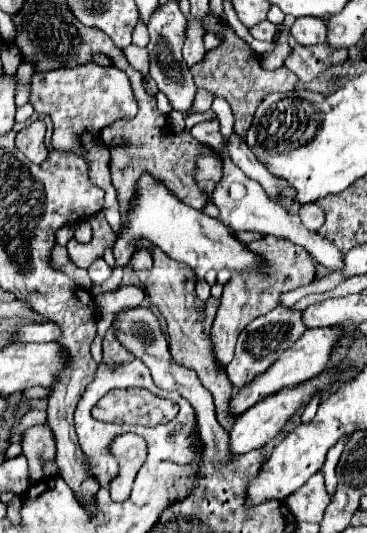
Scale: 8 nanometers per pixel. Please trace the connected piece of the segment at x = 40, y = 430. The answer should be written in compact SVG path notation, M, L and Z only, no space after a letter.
M47 424L33 426L23 434L23 454L31 456L31 460L45 464L45 460L55 458L55 440Z

